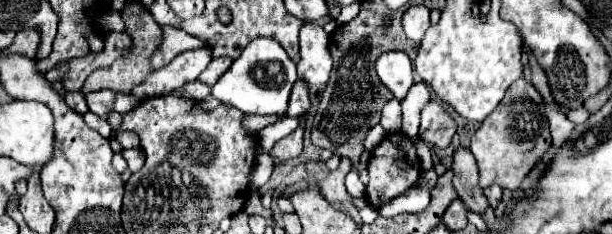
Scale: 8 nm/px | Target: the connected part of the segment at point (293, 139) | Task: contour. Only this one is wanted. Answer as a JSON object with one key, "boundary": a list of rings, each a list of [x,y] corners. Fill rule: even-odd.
{"boundary":[[[301,119],[301,127],[299,127],[295,133],[291,133],[291,135],[287,135],[285,139],[277,141],[275,147],[269,151],[269,155],[271,155],[273,159],[281,161],[281,163],[299,157],[299,153],[301,153],[301,149],[303,149],[303,127],[305,127],[305,119]]]}

